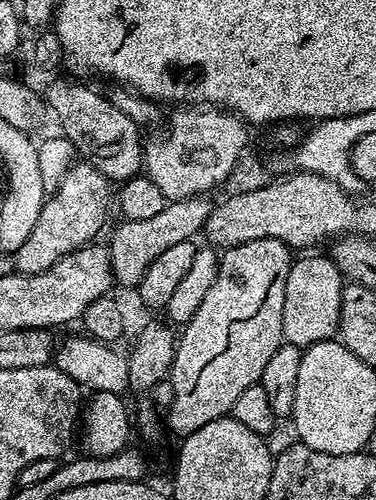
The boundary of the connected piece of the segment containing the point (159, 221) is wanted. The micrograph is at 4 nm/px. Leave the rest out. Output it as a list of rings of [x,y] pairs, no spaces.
[[[207,197],[187,198],[177,202],[168,202],[162,208],[162,212],[157,212],[153,218],[147,220],[134,220],[133,222],[121,221],[121,226],[112,234],[112,242],[107,243],[110,264],[112,265],[112,277],[117,283],[124,286],[139,287],[142,276],[146,268],[166,248],[174,248],[174,244],[182,244],[189,240],[195,239],[201,233],[206,224],[206,220],[213,210],[213,203],[208,203]]]

